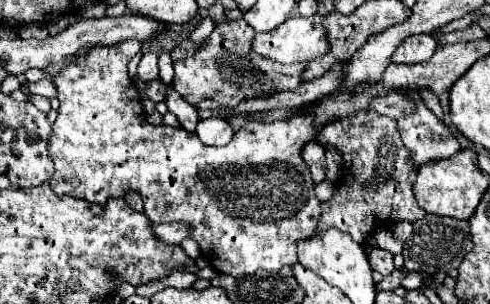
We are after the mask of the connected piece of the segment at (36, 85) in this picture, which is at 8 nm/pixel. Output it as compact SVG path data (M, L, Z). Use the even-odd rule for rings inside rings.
M42 78L38 82L22 82L22 86L28 86L30 94L40 94L40 96L46 96L46 98L54 98L56 96L56 90L52 88L50 80L48 78Z

